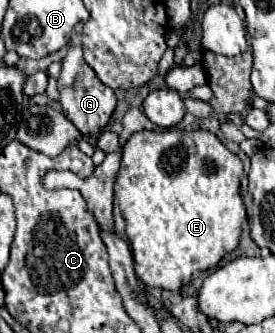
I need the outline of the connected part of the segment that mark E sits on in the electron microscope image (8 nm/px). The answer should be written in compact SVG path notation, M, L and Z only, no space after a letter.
M172 128L163 131L144 130L130 135L130 139L126 141L124 151L122 151L122 167L120 167L116 185L114 185L114 225L116 225L116 233L120 233L120 237L130 241L134 271L146 287L160 287L160 289L168 289L168 291L178 291L180 287L190 283L190 279L196 271L208 271L208 269L216 267L218 261L226 253L236 249L240 233L242 233L243 221L247 221L245 205L240 197L240 175L242 175L242 161L234 153L230 153L220 143L220 139L210 131L202 129L180 131L180 129Z

